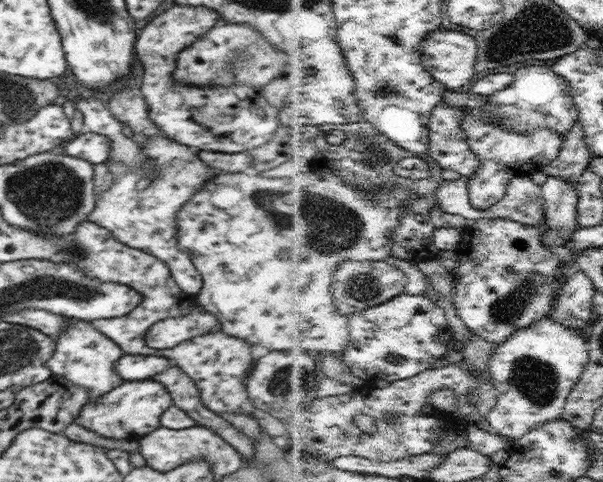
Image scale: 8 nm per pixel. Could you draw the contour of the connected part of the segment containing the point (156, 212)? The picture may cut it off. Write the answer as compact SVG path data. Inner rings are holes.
M145 137L138 141L141 153L155 165L157 174L143 176L132 171L124 162L105 161L113 182L99 195L95 208L89 213L89 220L106 228L120 243L161 259L170 268L178 287L195 298L202 289L203 279L191 257L178 248L177 213L219 171L201 160L196 149L178 141L162 137ZM174 161L178 162L176 169L172 167Z

